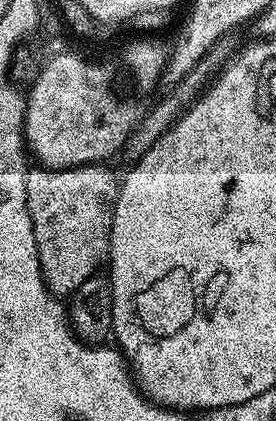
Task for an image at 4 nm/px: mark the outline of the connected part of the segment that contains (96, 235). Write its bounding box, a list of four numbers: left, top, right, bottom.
[26,163,121,298]

